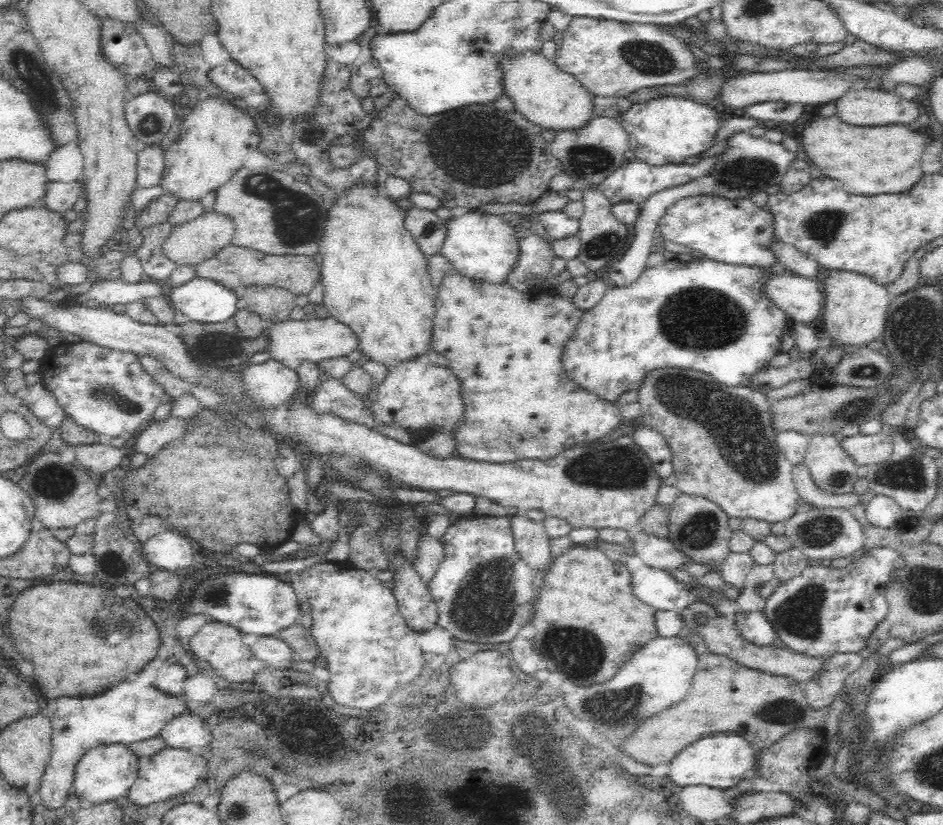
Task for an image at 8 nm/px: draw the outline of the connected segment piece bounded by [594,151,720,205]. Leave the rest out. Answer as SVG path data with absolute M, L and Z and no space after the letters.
M718 151L711 152L709 155L706 155L705 158L700 159L699 162L694 164L666 163L660 166L652 166L651 164L640 160L627 160L618 170L614 170L614 172L604 180L604 182L601 182L599 185L595 185L594 187L598 191L604 193L604 195L606 195L614 205L617 202L622 201L643 204L648 200L648 198L650 198L650 196L652 196L652 194L712 174L712 170L716 168L718 162L720 162Z

